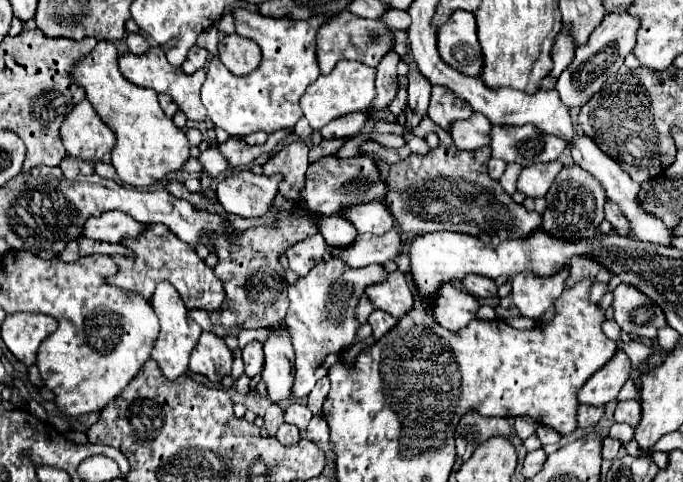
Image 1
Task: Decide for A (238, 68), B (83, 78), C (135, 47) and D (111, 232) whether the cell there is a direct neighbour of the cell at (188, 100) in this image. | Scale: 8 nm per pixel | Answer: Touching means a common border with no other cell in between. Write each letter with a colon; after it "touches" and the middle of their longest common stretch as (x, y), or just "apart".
A: apart
B: touches (133, 82)
C: touches (141, 53)
D: apart

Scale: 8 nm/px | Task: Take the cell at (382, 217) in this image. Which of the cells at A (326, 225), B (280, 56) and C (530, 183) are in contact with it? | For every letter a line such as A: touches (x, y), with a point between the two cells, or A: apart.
A: touches (349, 222)
B: apart
C: apart

